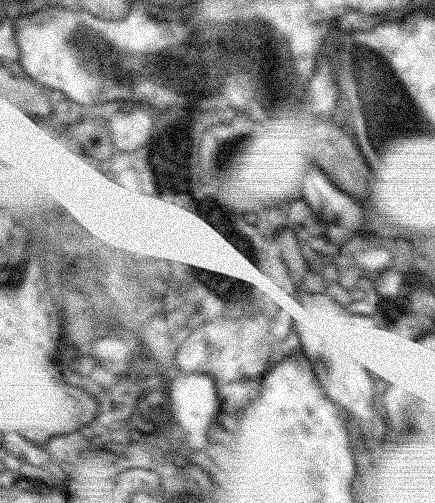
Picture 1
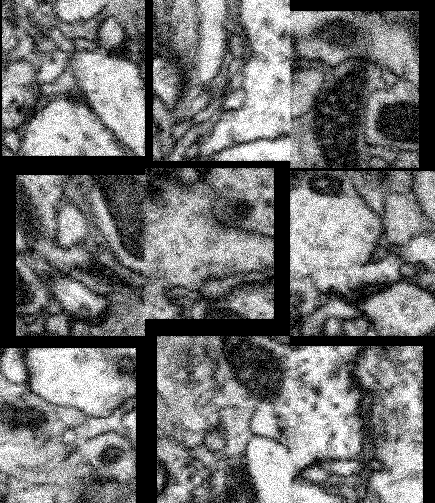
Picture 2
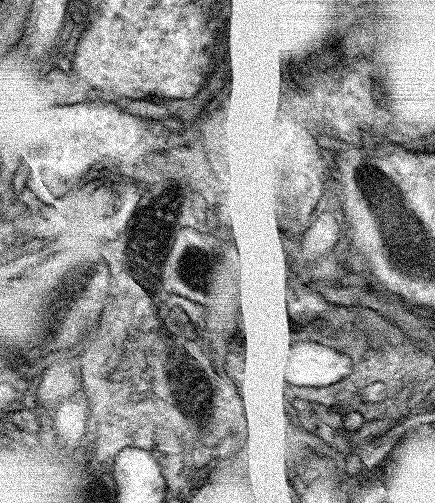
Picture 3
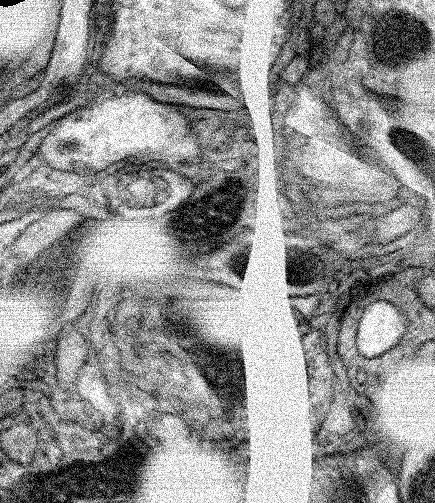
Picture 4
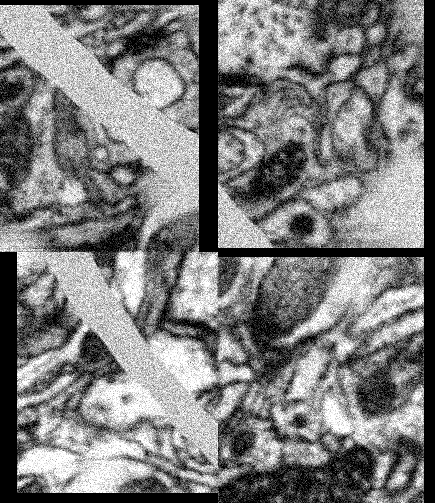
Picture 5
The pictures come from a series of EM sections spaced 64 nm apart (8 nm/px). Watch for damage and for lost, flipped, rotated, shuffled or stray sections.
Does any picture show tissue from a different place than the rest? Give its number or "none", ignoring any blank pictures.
none

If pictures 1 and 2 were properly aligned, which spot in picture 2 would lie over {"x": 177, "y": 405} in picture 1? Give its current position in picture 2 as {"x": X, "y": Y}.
{"x": 258, "y": 469}

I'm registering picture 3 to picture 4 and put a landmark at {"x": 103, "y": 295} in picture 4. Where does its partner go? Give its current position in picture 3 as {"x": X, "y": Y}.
{"x": 104, "y": 342}

